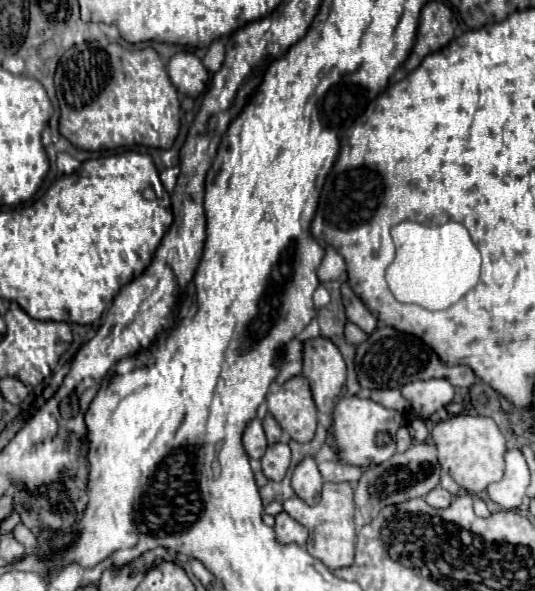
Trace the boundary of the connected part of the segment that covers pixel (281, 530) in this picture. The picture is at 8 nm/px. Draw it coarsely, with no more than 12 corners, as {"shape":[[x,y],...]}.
{"shape":[[286,512],[276,516],[274,532],[280,544],[296,542],[302,548],[308,528]]}

